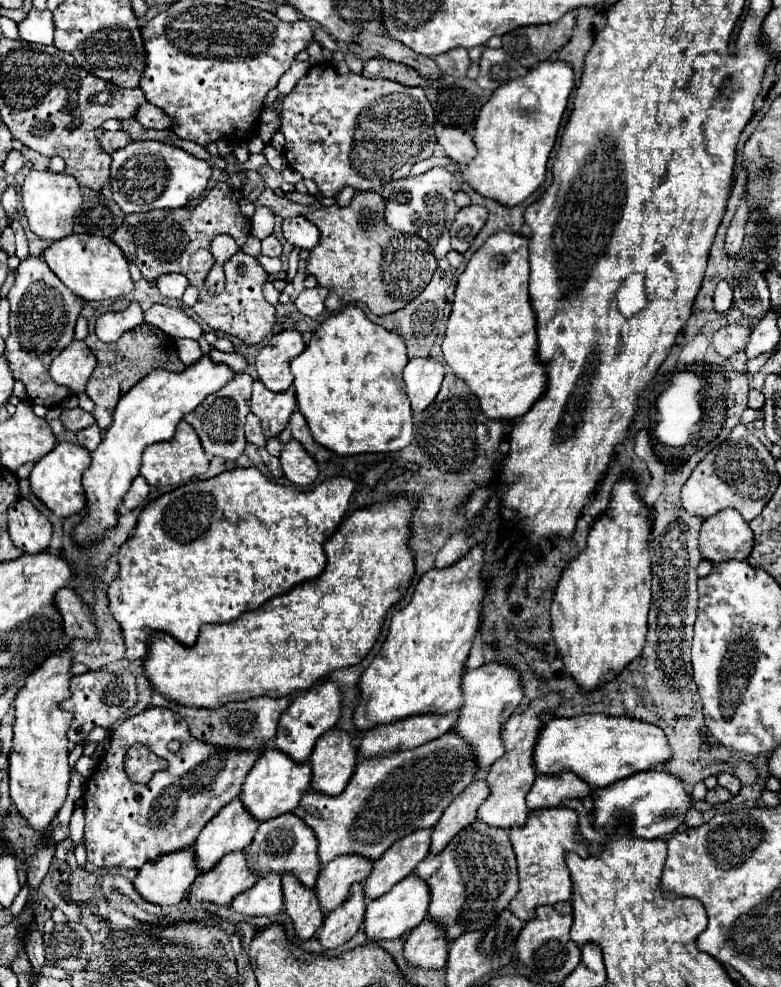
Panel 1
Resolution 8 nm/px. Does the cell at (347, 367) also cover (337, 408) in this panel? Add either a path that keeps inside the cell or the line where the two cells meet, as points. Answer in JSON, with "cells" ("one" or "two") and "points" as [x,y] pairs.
{"cells":"one","points":[[339,388]]}

